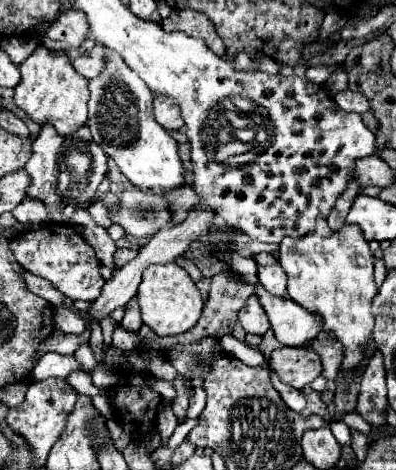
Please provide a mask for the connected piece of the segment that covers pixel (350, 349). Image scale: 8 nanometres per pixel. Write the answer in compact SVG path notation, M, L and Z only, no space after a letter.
M317 220L317 230L313 234L307 234L305 238L293 240L285 238L279 244L279 264L287 274L287 294L291 300L301 304L305 310L321 316L321 330L325 330L333 340L337 340L343 346L343 362L339 366L339 372L343 374L343 386L347 388L355 372L365 360L365 346L371 340L373 332L373 314L371 314L371 302L377 294L377 286L373 280L373 256L369 250L367 240L361 236L359 226L345 224L339 232L331 232L325 220Z

